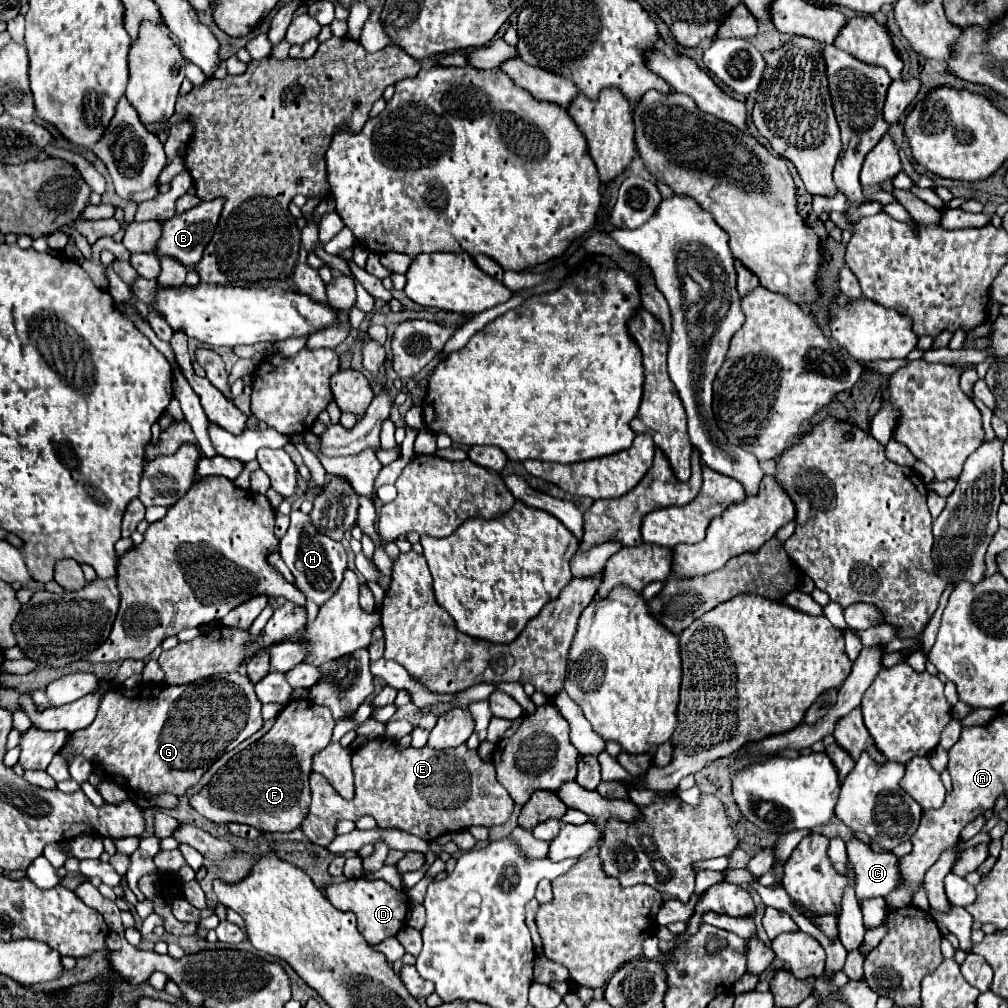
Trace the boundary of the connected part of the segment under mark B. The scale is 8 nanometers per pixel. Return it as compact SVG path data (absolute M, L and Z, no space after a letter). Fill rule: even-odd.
M213 199L213 201L203 201L201 205L175 215L173 219L163 223L163 237L161 243L157 243L155 247L155 255L169 255L171 259L177 259L181 265L185 267L195 267L201 261L203 249L207 247L209 239L213 237L213 231L217 227L219 215L221 215L221 199Z

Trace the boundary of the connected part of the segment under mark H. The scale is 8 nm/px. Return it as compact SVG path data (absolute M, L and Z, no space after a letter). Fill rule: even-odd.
M299 509L291 511L291 525L285 537L281 539L279 553L281 559L287 563L287 567L291 569L291 573L295 575L295 583L299 591L305 597L313 599L317 605L323 605L339 589L343 581L343 573L347 569L347 553L341 543L329 539L327 535L321 535L313 527L313 523L309 523L309 515L301 513Z

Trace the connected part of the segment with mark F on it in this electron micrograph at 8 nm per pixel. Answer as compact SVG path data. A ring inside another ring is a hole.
M291 701L279 713L275 725L269 733L265 733L257 743L249 745L249 749L241 751L233 757L225 767L221 767L213 779L189 799L189 805L213 823L245 823L259 831L293 831L305 819L309 805L311 805L311 789L309 789L309 775L311 775L311 759L317 751L321 751L329 741L335 727L333 715L311 701Z

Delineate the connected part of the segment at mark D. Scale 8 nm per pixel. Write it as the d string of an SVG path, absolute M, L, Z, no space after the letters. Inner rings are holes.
M363 877L359 879L349 879L343 883L333 883L327 887L325 893L335 909L341 911L351 911L357 917L359 933L367 939L369 945L377 945L387 937L395 937L397 931L405 925L405 915L409 909L409 897L405 891L391 887L385 881L365 881Z

